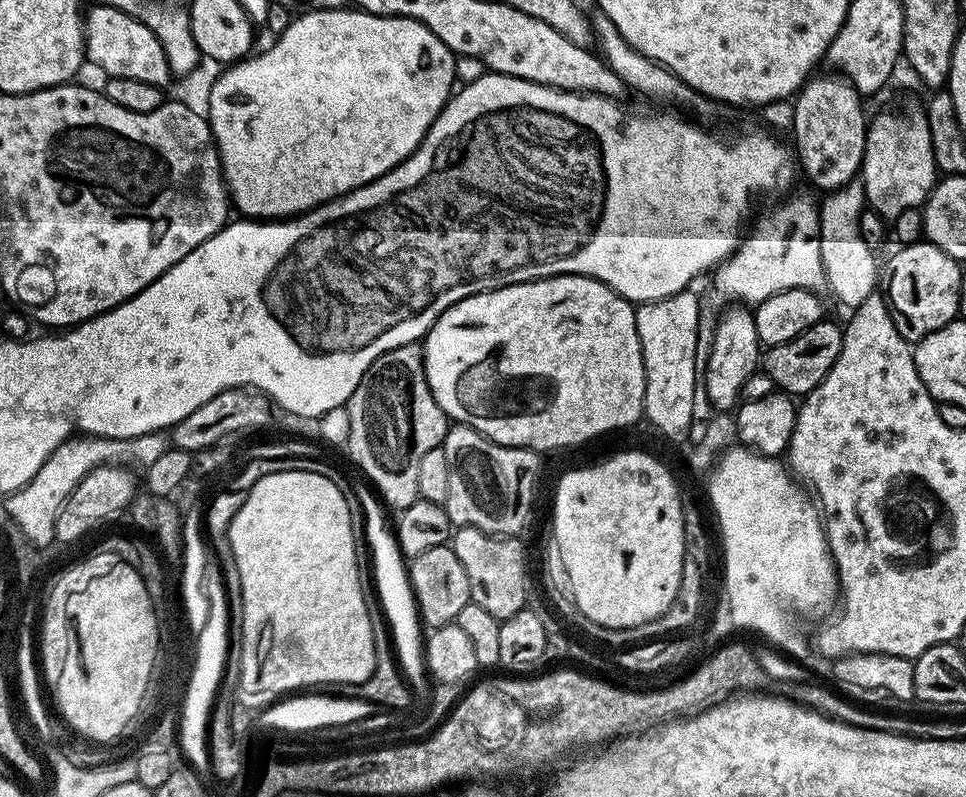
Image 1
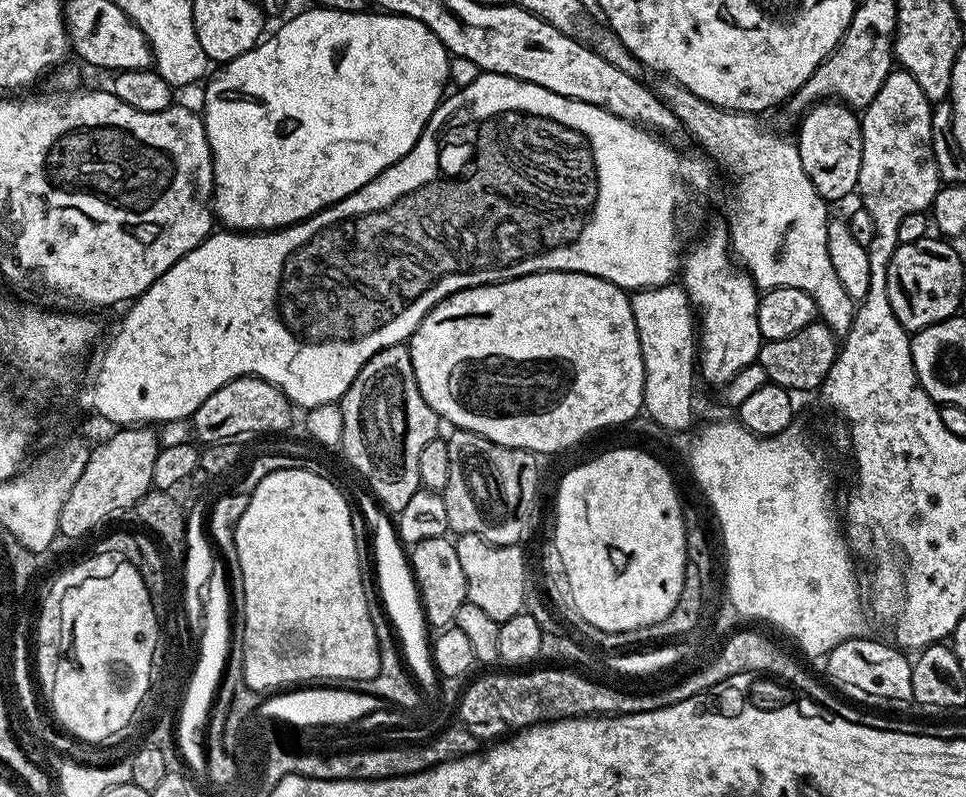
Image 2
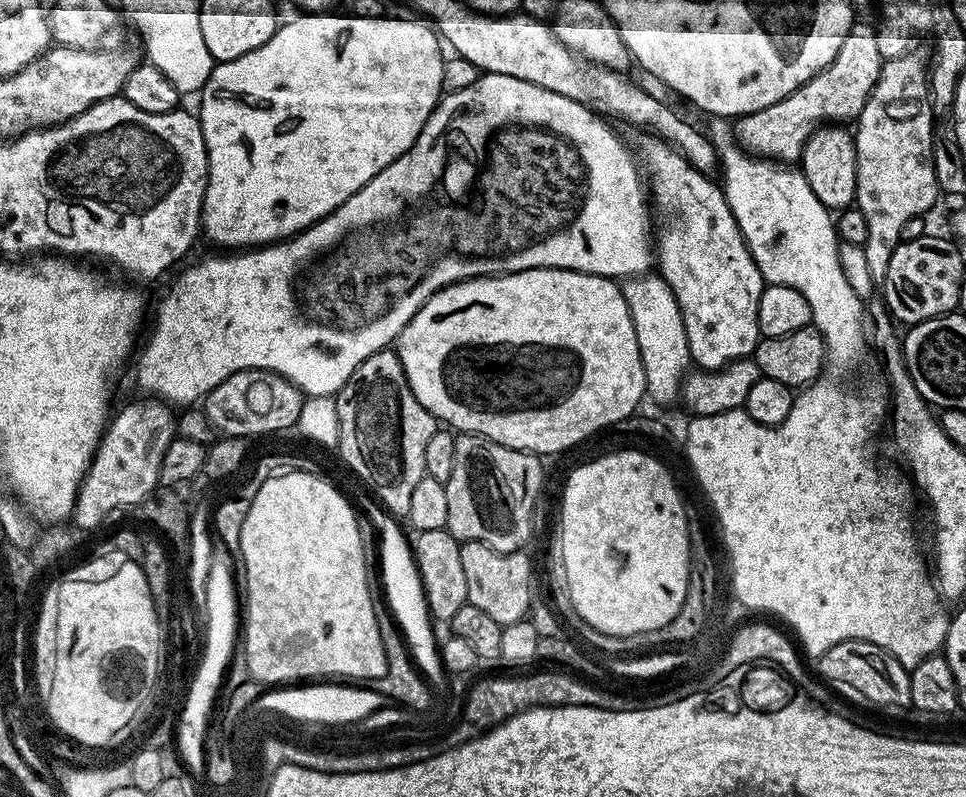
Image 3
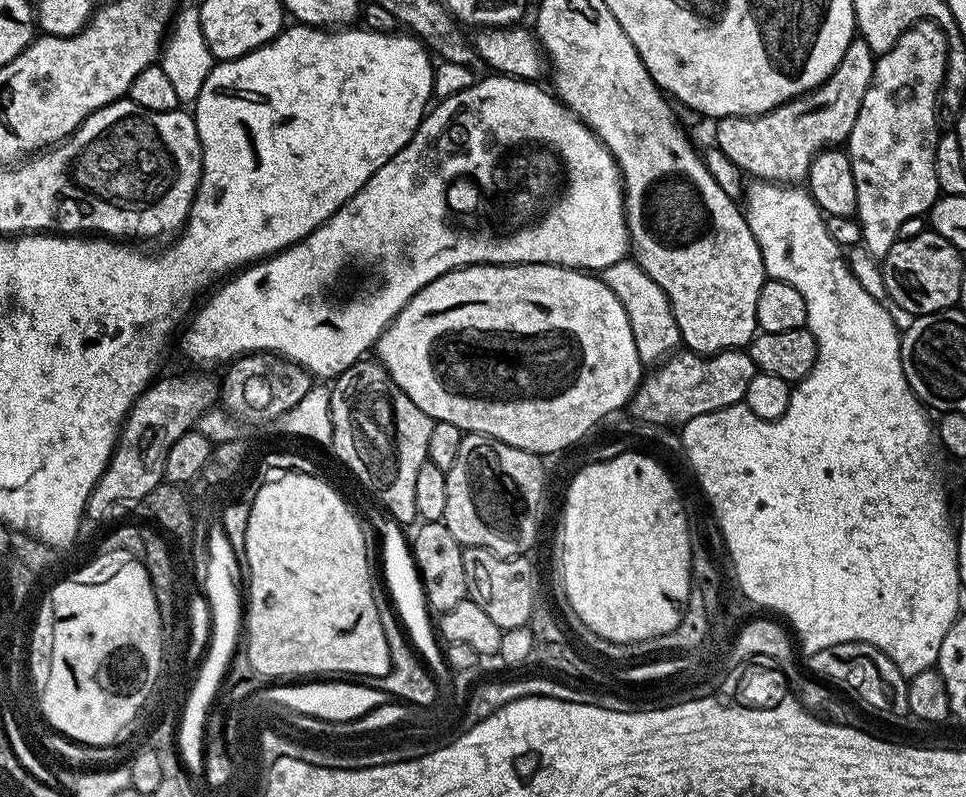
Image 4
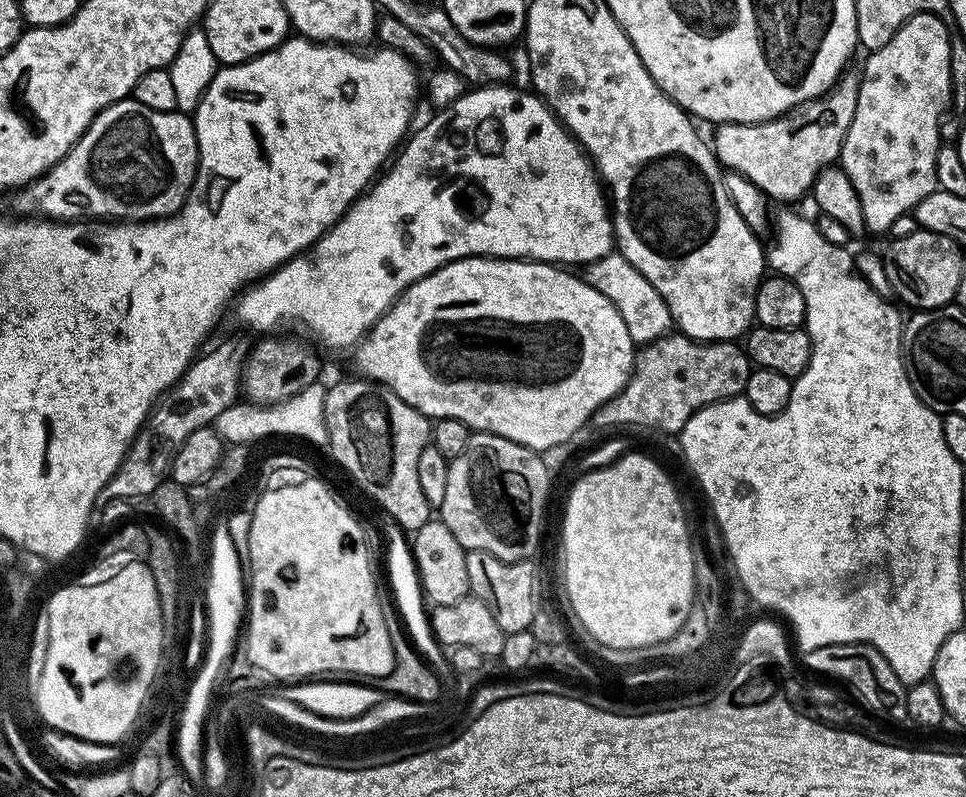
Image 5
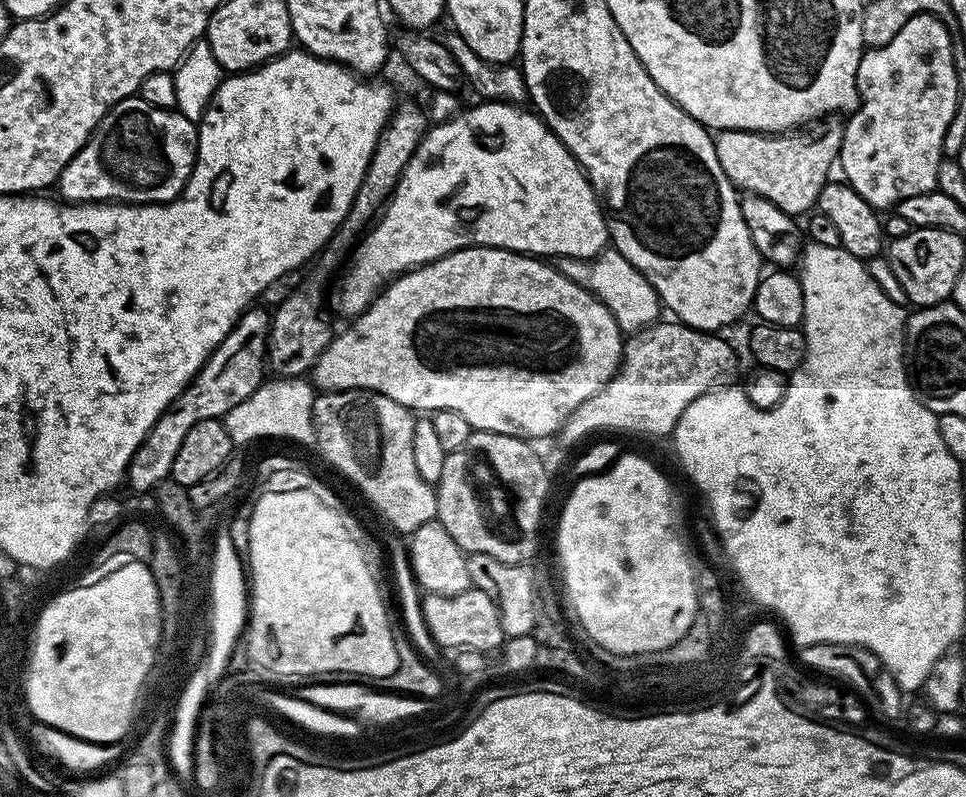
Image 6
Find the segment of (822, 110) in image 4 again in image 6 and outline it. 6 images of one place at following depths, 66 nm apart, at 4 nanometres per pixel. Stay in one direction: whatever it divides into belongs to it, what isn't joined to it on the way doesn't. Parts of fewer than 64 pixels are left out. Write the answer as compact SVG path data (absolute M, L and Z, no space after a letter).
M833 114L779 134L721 131L715 137L718 162L741 193L766 198L793 218L803 217L816 208L818 194L829 183L832 168L834 172L844 137L845 121L840 119Z

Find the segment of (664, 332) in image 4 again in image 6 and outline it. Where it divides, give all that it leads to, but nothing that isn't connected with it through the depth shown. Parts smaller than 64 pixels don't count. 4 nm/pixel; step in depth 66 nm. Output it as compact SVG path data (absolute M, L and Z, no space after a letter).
M608 246L597 256L589 256L587 260L579 260L573 256L553 256L550 263L563 276L570 278L578 286L582 286L591 296L597 298L610 310L614 322L618 322L621 333L631 334L657 323L661 319L662 305L660 295L650 286L646 274L642 274L617 248Z

